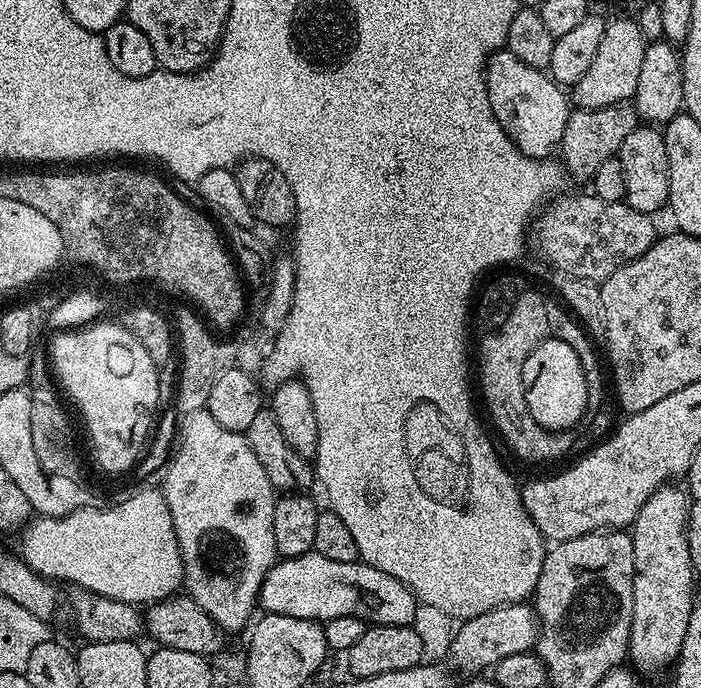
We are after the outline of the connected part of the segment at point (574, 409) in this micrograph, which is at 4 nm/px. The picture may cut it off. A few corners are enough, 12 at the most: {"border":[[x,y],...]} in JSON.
{"border":[[543,340],[526,366],[528,412],[551,432],[585,419],[586,378],[566,342]]}

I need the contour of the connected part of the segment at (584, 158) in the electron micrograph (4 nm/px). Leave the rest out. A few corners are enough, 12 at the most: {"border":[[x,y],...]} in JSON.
{"border":[[628,102],[573,111],[558,149],[584,182],[637,127]]}

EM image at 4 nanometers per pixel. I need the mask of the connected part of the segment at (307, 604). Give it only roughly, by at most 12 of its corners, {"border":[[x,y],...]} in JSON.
{"border":[[315,550],[277,559],[265,613],[412,624],[398,578]]}

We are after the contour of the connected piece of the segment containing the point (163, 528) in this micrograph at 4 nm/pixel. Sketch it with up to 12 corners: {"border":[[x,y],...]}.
{"border":[[163,491],[37,515],[19,558],[151,606],[184,588]]}

